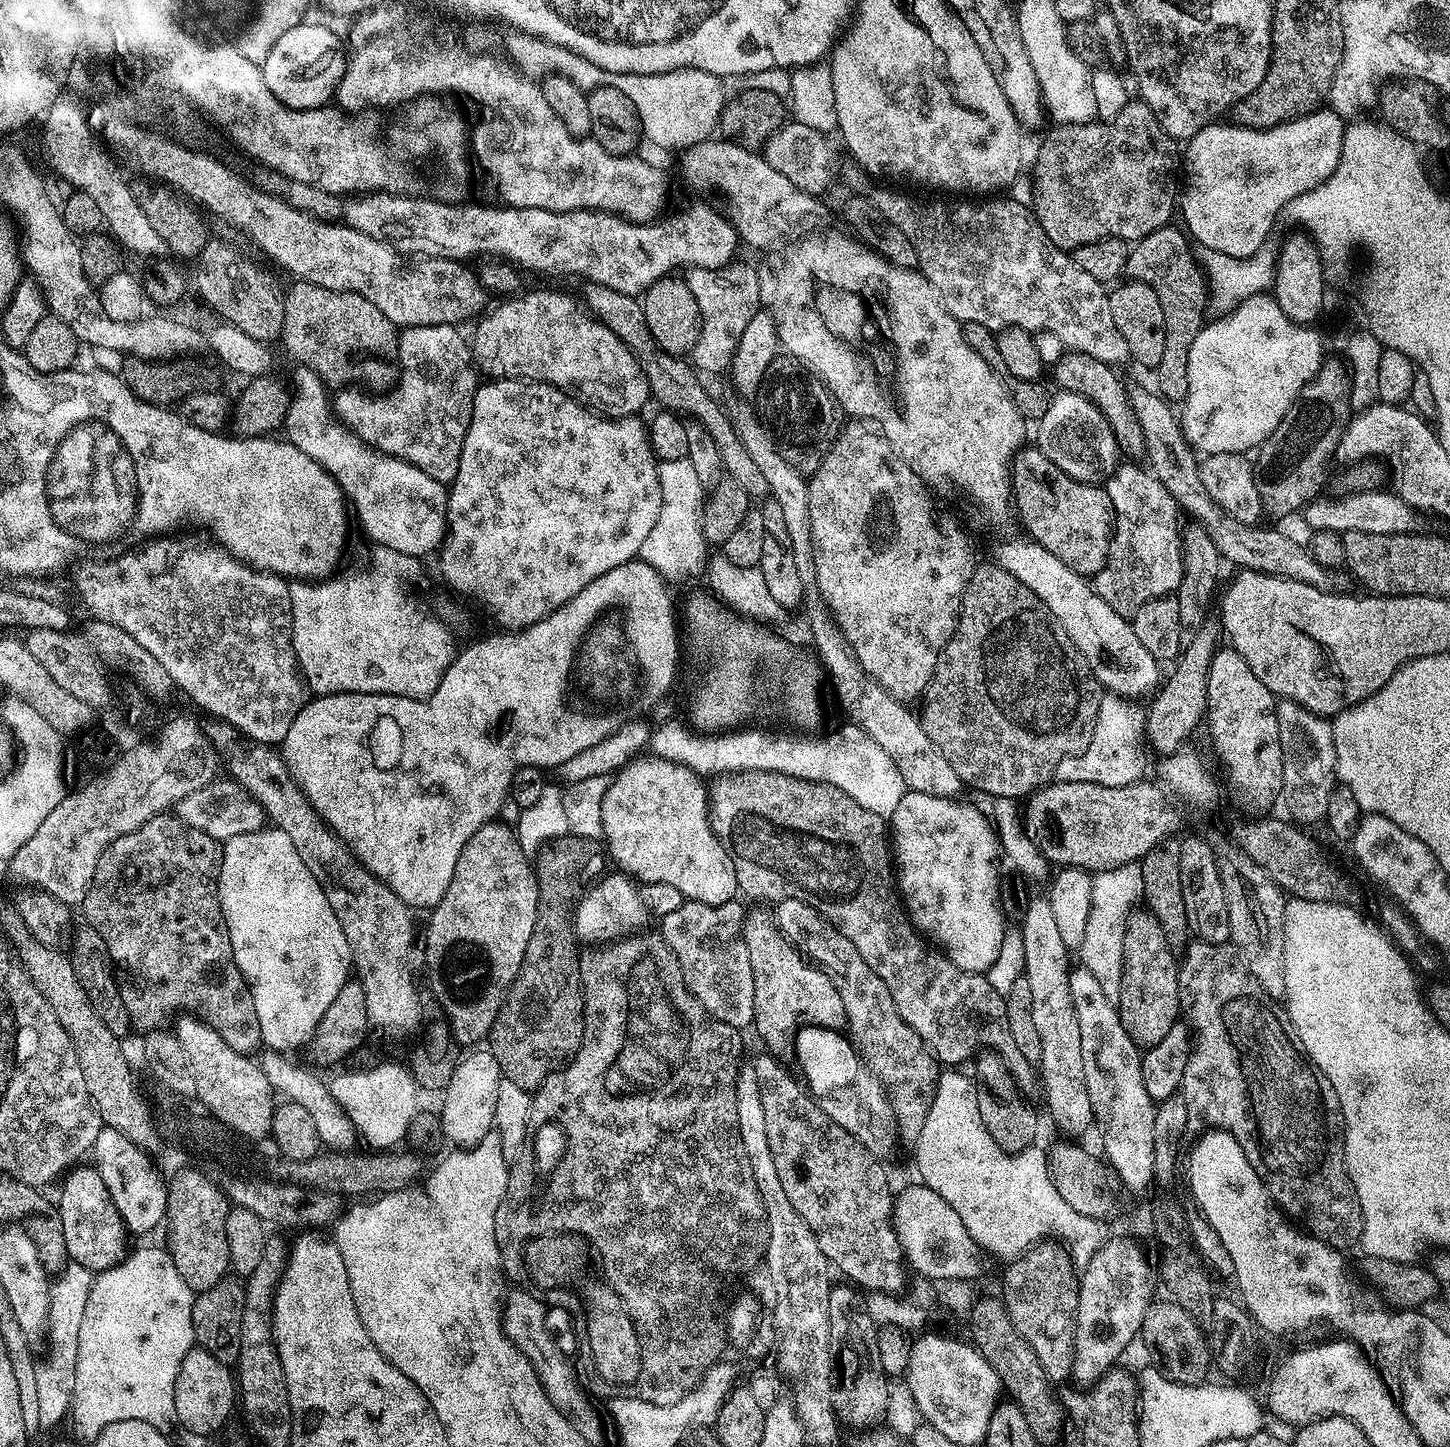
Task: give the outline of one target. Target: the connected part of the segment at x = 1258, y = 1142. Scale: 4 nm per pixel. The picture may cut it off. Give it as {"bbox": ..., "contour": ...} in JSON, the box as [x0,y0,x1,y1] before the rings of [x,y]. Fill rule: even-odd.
{"bbox":[1178,939,1364,1249],"contour":[[[1193,939],[1183,949],[1178,967],[1180,969],[1180,977],[1178,978],[1180,1011],[1190,1029],[1192,1038],[1192,1052],[1188,1055],[1182,1085],[1182,1094],[1186,1098],[1186,1106],[1188,1107],[1189,1125],[1208,1124],[1204,1126],[1211,1126],[1213,1129],[1231,1134],[1238,1142],[1238,1146],[1242,1146],[1242,1150],[1246,1154],[1250,1166],[1254,1166],[1258,1178],[1262,1178],[1262,1182],[1267,1186],[1269,1197],[1293,1221],[1299,1222],[1311,1235],[1322,1241],[1323,1244],[1329,1244],[1331,1248],[1355,1249],[1359,1245],[1360,1235],[1364,1229],[1364,1219],[1356,1187],[1352,1185],[1352,1180],[1348,1177],[1348,1167],[1344,1161],[1344,1115],[1340,1109],[1338,1094],[1334,1094],[1334,1086],[1330,1086],[1330,1078],[1326,1078],[1326,1074],[1322,1074],[1322,1070],[1318,1070],[1318,1066],[1306,1054],[1287,1011],[1280,1009],[1279,1012],[1276,1009],[1279,1008],[1277,1001],[1270,999],[1266,990],[1262,990],[1262,986],[1253,978],[1252,971],[1244,963],[1244,957],[1241,956],[1239,948],[1231,943],[1215,944],[1214,942]]]}

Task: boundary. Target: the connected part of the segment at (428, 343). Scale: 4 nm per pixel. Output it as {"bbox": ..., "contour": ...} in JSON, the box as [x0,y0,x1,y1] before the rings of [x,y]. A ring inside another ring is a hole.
{"bbox":[334,324,478,486],"contour":[[[454,324],[438,326],[414,326],[404,328],[399,333],[398,375],[394,386],[387,389],[385,396],[367,396],[359,392],[356,386],[344,386],[334,396],[336,415],[352,431],[366,441],[371,447],[394,458],[412,463],[418,469],[436,479],[438,483],[448,486],[458,474],[458,462],[462,446],[466,442],[466,430],[472,421],[474,394],[478,387],[478,369],[469,341],[464,340],[461,329]]]}

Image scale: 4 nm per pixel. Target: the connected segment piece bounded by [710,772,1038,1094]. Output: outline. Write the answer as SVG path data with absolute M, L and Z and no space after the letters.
M743 772L728 774L717 779L710 788L710 815L714 834L722 842L726 854L730 854L730 858L734 862L737 889L743 895L745 892L752 900L769 900L769 902L801 900L810 907L816 908L820 915L826 917L847 940L854 942L854 950L858 950L858 954L862 954L862 958L866 958L866 966L870 966L870 970L874 970L874 974L878 974L878 978L882 978L882 982L886 982L886 986L890 990L890 998L894 1002L898 1014L915 1030L918 1038L922 1038L922 1042L928 1047L929 1052L936 1057L941 1065L960 1066L963 1060L970 1059L969 1061L971 1061L977 1054L987 1050L989 1053L999 1056L1007 1065L1008 1072L1016 1080L1016 1087L1021 1093L1029 1094L1028 1092L1038 1088L1038 1072L1033 1061L1025 1056L1024 1051L1014 1042L1014 1034L1010 1034L1010 1018L1006 1018L1005 996L998 994L998 990L994 990L994 986L990 986L987 975L978 972L963 972L958 966L954 966L954 962L948 960L943 951L927 952L924 949L925 941L920 933L913 928L907 912L904 911L899 891L894 887L894 868L890 863L890 832L886 827L885 817L874 814L874 810L866 810L866 806L858 806L858 802L854 802L854 798L850 798L850 794L846 794L834 786L814 784L809 780L798 780L781 772Z

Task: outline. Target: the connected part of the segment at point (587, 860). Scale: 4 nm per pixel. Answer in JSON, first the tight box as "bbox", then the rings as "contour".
{"bbox":[490,834,606,1090],"contour":[[[567,834],[552,842],[541,853],[539,864],[535,865],[534,873],[539,884],[537,921],[534,922],[534,932],[526,946],[525,960],[518,970],[516,981],[499,1018],[496,1019],[496,1027],[490,1037],[500,1075],[503,1079],[514,1082],[514,1086],[529,1090],[539,1088],[540,1083],[550,1073],[563,1068],[576,1055],[584,1039],[584,983],[580,977],[582,948],[576,934],[576,908],[579,907],[584,893],[605,875],[604,856],[606,860],[606,848],[601,841]]]}

